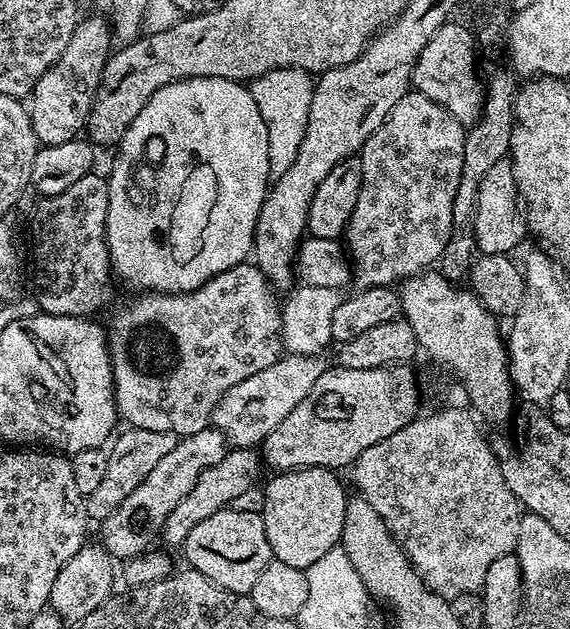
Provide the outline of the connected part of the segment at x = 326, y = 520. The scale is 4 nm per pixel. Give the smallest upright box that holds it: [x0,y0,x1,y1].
[259,467,347,569]

